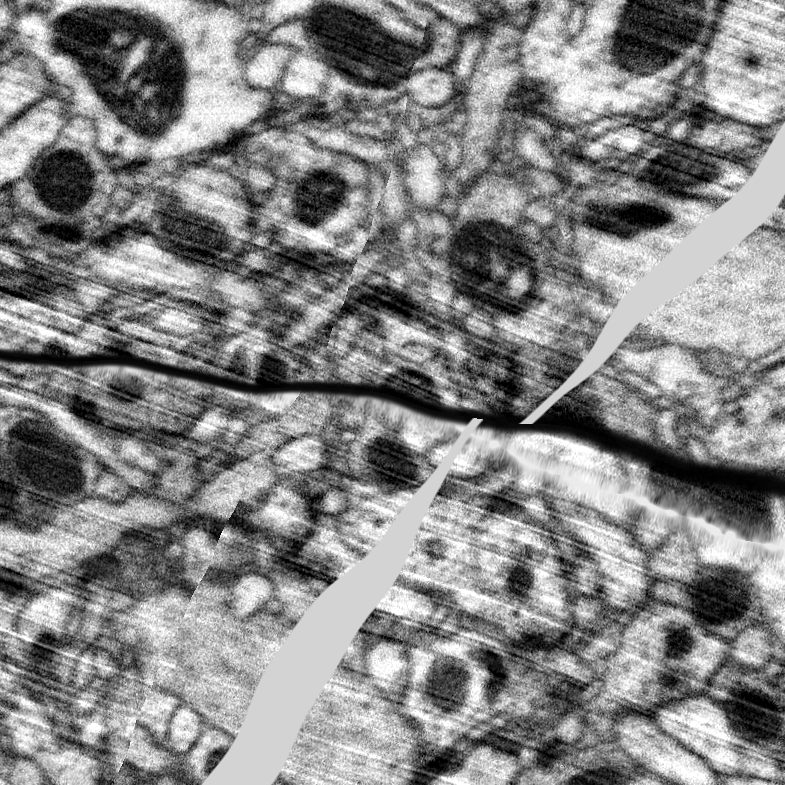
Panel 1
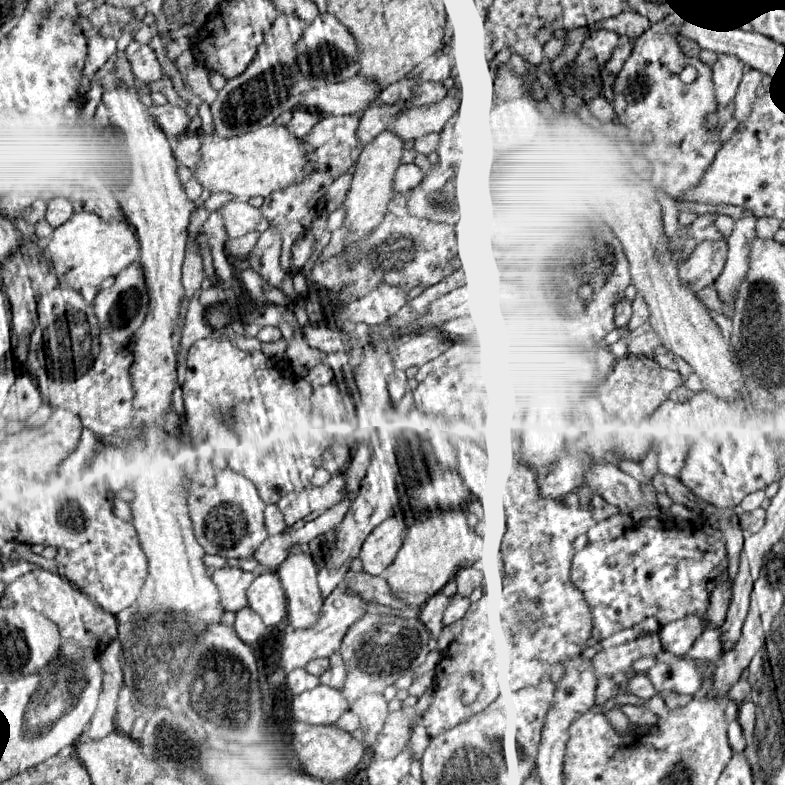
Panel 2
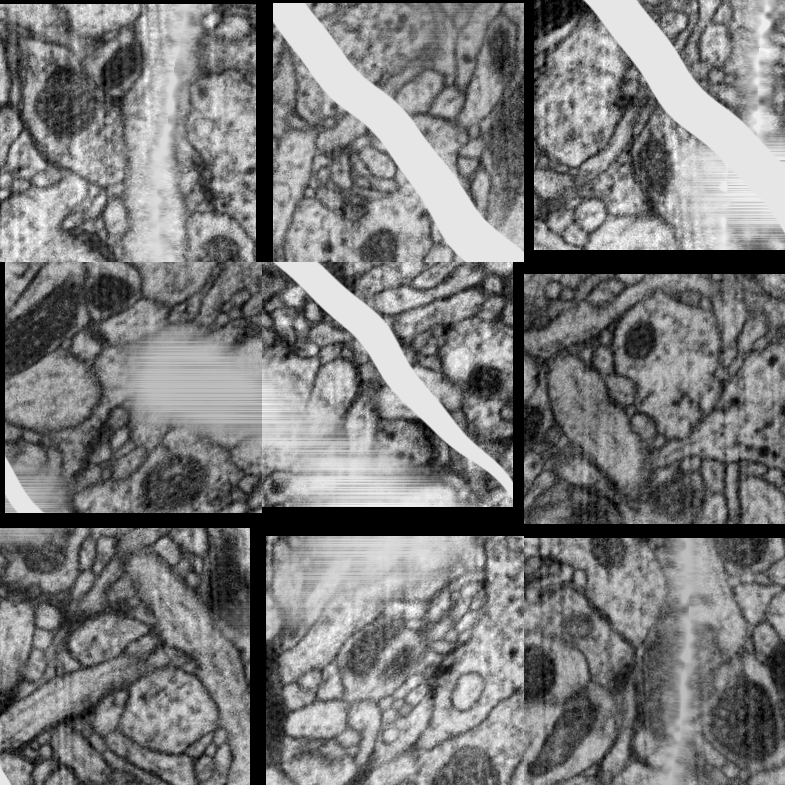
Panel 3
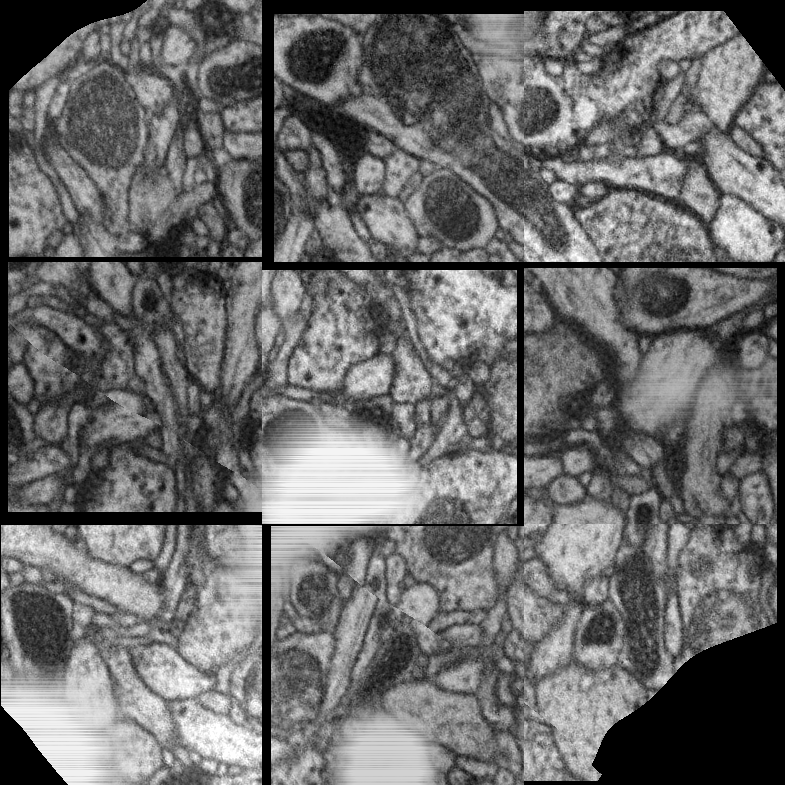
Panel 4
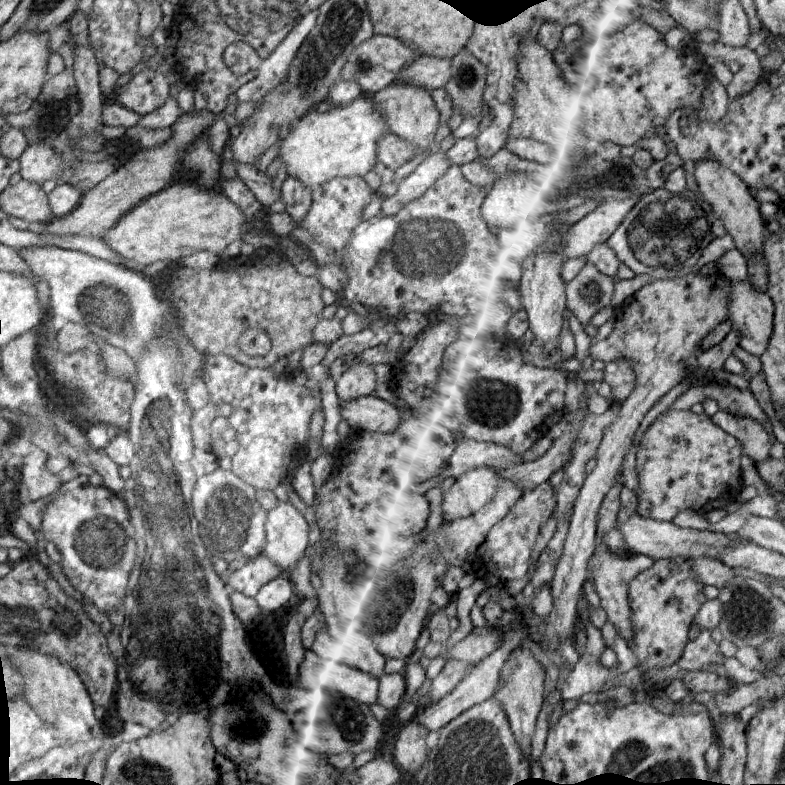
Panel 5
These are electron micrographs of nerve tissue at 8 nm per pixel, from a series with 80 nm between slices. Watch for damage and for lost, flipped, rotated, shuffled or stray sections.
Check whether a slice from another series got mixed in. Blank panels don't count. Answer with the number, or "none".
1

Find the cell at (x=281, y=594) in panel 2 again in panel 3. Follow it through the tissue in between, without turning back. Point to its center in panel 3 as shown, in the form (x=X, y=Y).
(x=784, y=614)

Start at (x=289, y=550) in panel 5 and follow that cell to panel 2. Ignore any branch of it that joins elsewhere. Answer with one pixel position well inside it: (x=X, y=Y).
(x=297, y=573)

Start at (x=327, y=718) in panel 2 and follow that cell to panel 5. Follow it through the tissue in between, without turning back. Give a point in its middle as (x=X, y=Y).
(x=360, y=685)

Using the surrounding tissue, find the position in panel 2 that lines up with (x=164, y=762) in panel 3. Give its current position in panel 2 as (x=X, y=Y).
(x=721, y=513)

